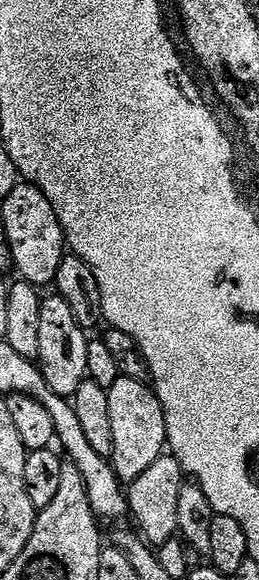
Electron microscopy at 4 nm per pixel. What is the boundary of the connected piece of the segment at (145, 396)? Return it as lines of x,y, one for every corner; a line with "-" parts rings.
120,377
116,383
109,388
109,402
111,403
111,435
115,435
115,447
113,448
113,470
122,482
131,483
147,471
151,463
155,463
167,449
167,438
165,436
165,413
161,410
161,401
156,392
146,382
136,381
130,377

